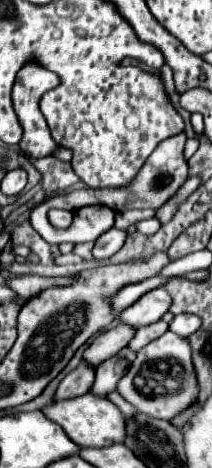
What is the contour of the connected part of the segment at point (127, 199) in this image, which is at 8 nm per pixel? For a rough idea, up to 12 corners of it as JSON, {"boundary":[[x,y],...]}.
{"boundary":[[185,135],[159,145],[127,187],[61,193],[29,223],[47,235],[47,211],[105,205],[161,207],[185,181]]}

